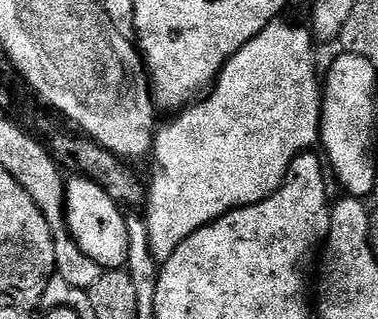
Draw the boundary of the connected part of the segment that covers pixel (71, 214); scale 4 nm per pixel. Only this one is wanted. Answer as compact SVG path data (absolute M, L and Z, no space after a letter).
M75 175L66 186L66 221L72 238L104 270L125 269L128 258L128 228L123 209L87 176Z

